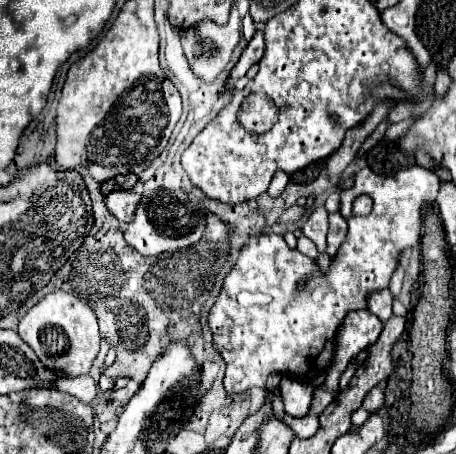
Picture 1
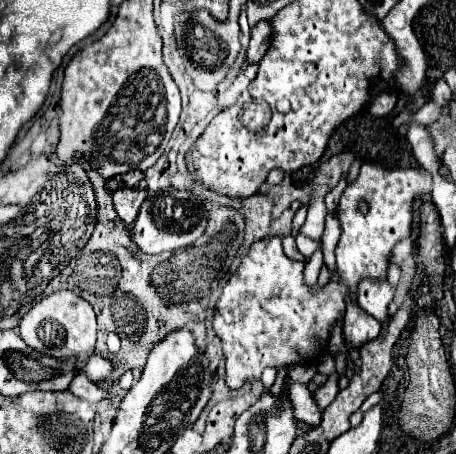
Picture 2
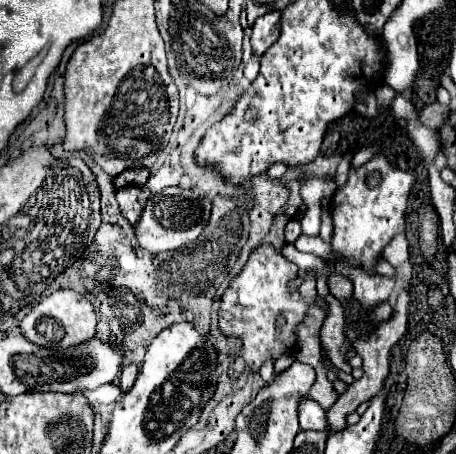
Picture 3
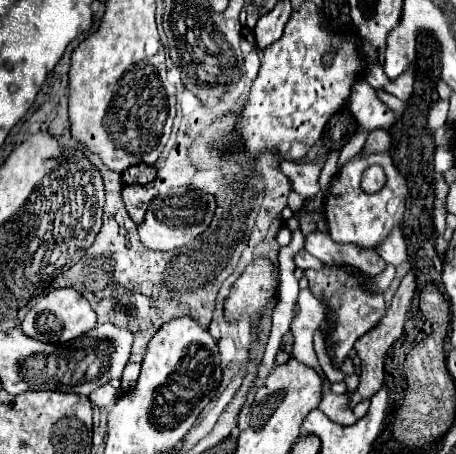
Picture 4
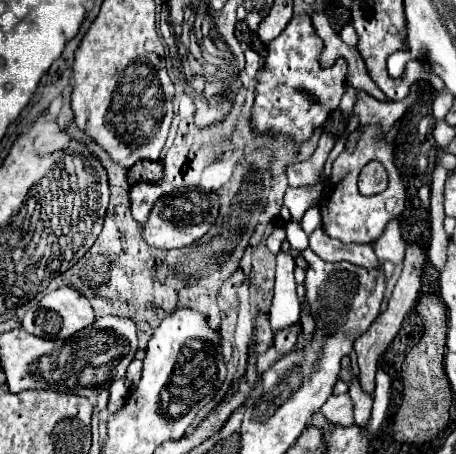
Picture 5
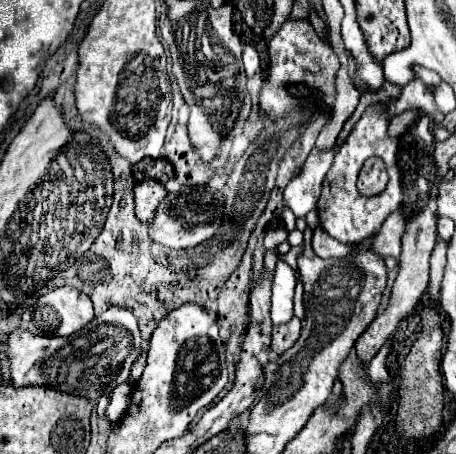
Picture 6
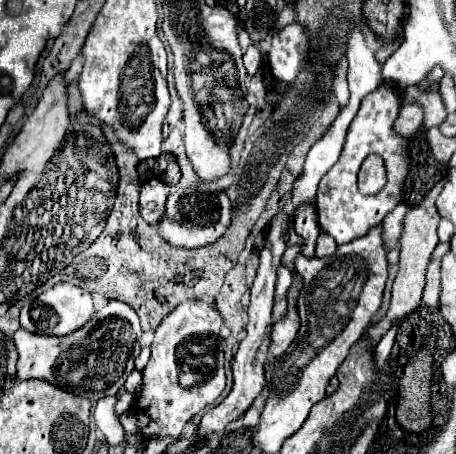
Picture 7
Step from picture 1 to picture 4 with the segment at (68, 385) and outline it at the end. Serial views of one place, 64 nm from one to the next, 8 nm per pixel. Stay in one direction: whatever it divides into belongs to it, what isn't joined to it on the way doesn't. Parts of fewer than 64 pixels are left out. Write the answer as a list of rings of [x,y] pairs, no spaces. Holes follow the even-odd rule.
[[[110,384],[100,386],[98,390],[94,390],[94,392],[89,396],[93,406],[97,406],[99,408],[112,406],[116,402],[117,398],[118,392],[116,392]]]

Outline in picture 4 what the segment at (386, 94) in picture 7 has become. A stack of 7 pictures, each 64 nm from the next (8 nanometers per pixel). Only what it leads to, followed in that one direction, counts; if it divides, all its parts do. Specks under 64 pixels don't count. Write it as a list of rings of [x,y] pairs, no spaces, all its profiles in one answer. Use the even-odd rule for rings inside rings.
[[[388,152],[356,154],[344,166],[340,166],[340,170],[336,172],[336,176],[332,178],[332,184],[328,188],[328,200],[324,200],[326,224],[328,224],[328,232],[330,232],[332,240],[338,244],[352,242],[352,244],[358,244],[364,248],[376,248],[390,234],[390,230],[402,222],[406,196],[408,196],[406,178],[396,170]],[[372,164],[380,164],[384,168],[386,186],[376,194],[364,194],[360,188],[360,176]]]

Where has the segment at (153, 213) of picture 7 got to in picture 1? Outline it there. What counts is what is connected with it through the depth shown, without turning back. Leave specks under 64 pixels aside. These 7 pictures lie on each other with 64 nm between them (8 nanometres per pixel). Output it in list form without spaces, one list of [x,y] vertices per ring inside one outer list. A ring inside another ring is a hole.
[[[114,190],[114,192],[110,192],[106,196],[106,204],[108,204],[108,210],[120,222],[128,222],[128,220],[132,220],[140,198],[142,196],[138,192],[134,192],[134,190]]]

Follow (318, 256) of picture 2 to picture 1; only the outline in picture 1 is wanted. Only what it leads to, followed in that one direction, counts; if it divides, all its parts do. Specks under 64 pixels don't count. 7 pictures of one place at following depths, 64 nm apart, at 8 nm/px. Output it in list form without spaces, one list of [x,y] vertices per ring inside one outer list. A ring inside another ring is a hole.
[[[318,206],[302,224],[302,234],[308,236],[322,254],[326,250],[326,232],[328,232],[328,212],[324,206]]]

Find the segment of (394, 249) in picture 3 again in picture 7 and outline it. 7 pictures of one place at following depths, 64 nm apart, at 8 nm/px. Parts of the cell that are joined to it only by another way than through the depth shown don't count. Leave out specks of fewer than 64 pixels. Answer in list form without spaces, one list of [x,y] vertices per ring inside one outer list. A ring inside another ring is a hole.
[[[400,202],[384,220],[382,220],[382,226],[384,226],[384,242],[386,246],[392,250],[400,238],[400,232],[402,232],[402,220],[408,212],[408,206],[406,202]]]

